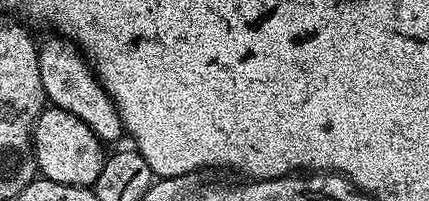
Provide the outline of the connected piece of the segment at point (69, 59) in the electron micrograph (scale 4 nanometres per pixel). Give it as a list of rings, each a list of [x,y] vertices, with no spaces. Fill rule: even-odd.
[[[52,35],[45,45],[43,42],[39,46],[39,50],[40,75],[45,98],[55,108],[76,115],[100,143],[116,141],[122,137],[124,125],[120,122],[116,104],[112,101],[112,96],[100,86],[88,58],[71,41],[59,35]]]

